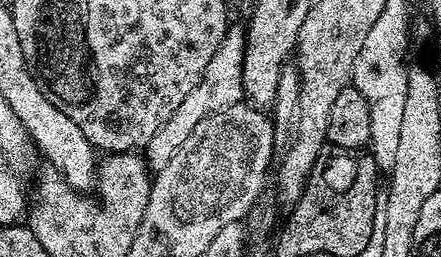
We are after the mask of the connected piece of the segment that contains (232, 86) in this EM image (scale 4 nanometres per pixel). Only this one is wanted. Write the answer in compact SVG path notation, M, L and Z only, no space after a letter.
M230 27L229 31L225 33L223 42L219 42L219 50L215 50L215 58L211 58L211 62L207 62L207 70L203 70L203 78L199 78L195 90L191 90L191 94L187 94L187 98L183 98L183 102L179 102L175 114L171 114L171 118L167 118L167 122L163 122L163 126L155 134L155 138L151 138L151 142L146 145L145 156L150 169L165 168L167 162L171 162L171 158L175 158L175 150L179 150L179 146L183 146L183 142L187 142L187 138L191 138L191 130L195 130L195 126L199 126L199 122L203 122L203 118L207 118L213 112L221 112L225 108L230 108L232 104L242 103L241 83L243 82L244 57L245 28Z

